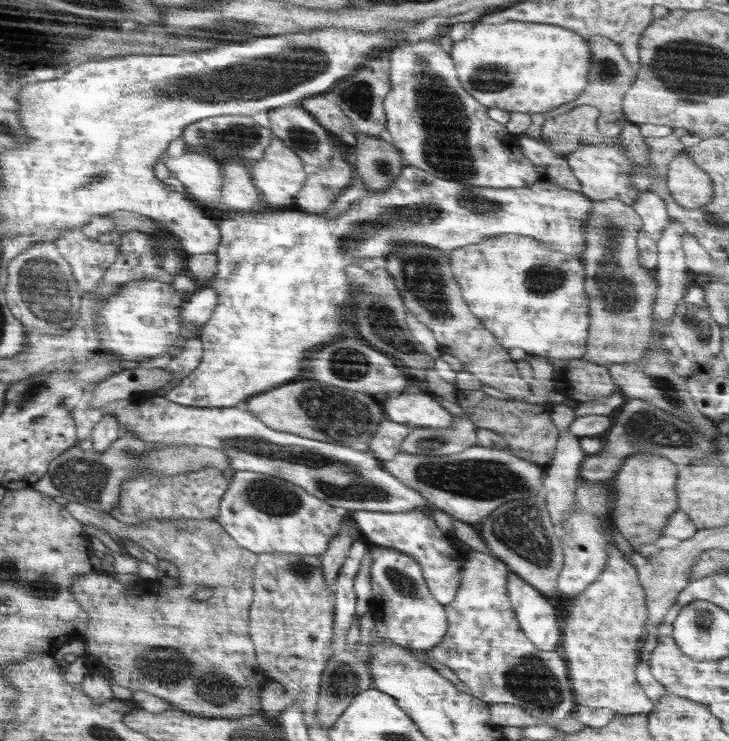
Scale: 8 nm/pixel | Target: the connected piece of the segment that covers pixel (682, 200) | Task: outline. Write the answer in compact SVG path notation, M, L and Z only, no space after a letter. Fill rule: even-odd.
M684 148L669 162L667 187L678 205L700 208L712 200L712 179L706 171L690 162L688 154Z

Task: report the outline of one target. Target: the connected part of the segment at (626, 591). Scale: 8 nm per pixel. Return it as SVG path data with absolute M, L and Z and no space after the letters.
M616 542L607 550L605 567L581 593L569 599L568 609L560 617L561 643L576 707L610 709L618 715L650 713L653 703L636 680L637 646L648 620L647 590Z

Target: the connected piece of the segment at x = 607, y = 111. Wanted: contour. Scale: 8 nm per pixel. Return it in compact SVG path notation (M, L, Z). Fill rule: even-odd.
M591 36L587 39L587 42L589 43L590 52L592 52L592 64L590 64L588 69L588 84L582 94L576 100L572 100L570 104L563 104L543 113L532 113L530 126L522 135L530 136L530 138L543 142L542 128L545 120L555 118L555 116L570 112L573 108L585 104L595 106L599 110L597 127L602 135L607 137L620 135L627 122L622 108L623 98L630 85L636 80L637 71L633 68L633 65L624 60L625 56L622 54L620 45L613 40L603 36Z

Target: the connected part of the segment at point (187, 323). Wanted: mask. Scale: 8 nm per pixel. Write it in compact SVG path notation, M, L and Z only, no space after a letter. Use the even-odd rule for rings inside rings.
M210 286L192 293L181 304L179 317L185 327L202 328L203 324L212 316L213 308L217 307L219 294Z

